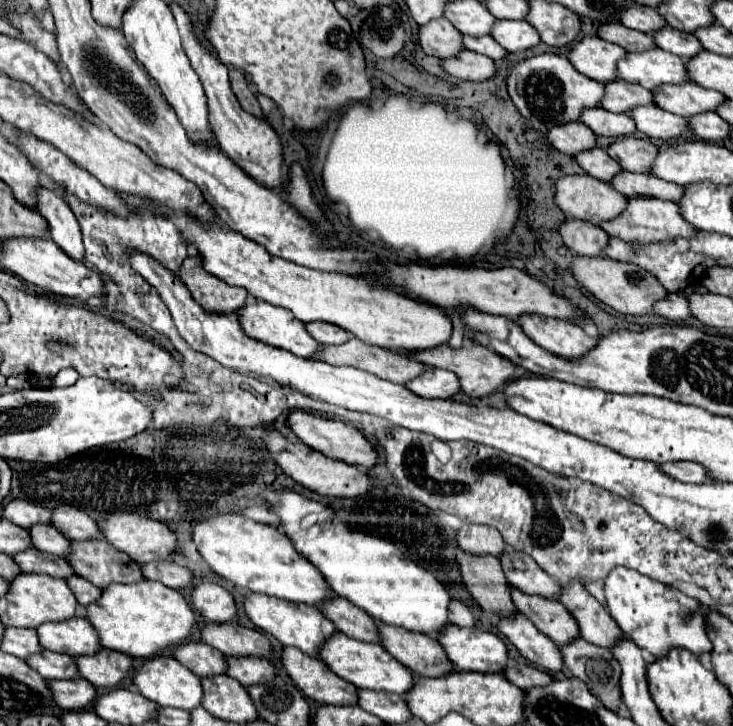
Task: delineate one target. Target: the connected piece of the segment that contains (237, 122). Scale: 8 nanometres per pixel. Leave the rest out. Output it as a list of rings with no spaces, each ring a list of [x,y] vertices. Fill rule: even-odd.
[[[176,2],[170,8],[172,8],[172,14],[176,18],[186,56],[190,58],[192,68],[200,74],[200,80],[204,84],[204,90],[206,90],[206,96],[208,96],[210,124],[212,124],[212,130],[216,134],[220,150],[226,156],[230,156],[230,160],[234,164],[238,164],[258,184],[262,184],[266,188],[272,188],[272,190],[278,190],[278,192],[286,192],[288,176],[282,170],[282,162],[284,162],[282,144],[280,144],[274,128],[266,120],[258,120],[258,118],[254,118],[252,114],[246,114],[240,108],[238,100],[234,98],[234,92],[230,90],[230,84],[228,84],[228,68],[216,56],[212,56],[208,50],[204,50],[202,44],[196,40],[196,36],[192,34],[192,24],[188,20],[188,14]]]

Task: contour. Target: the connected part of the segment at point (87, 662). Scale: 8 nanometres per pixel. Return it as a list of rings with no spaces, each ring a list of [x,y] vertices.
[[[100,650],[92,656],[78,656],[76,666],[78,674],[90,684],[116,688],[132,672],[132,658],[116,650]]]

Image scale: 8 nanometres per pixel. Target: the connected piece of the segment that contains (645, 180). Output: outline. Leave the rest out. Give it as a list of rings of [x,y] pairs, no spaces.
[[[622,170],[622,174],[616,174],[610,180],[610,186],[628,198],[654,196],[654,198],[672,200],[672,202],[678,202],[682,198],[682,190],[684,190],[678,184],[660,180],[646,172],[626,172],[626,170]]]

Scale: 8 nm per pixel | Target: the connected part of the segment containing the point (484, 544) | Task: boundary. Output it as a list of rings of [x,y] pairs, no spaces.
[[[464,522],[462,530],[458,532],[458,546],[466,554],[476,554],[476,556],[488,556],[488,554],[500,556],[506,550],[506,544],[498,534],[498,530],[470,522]]]

